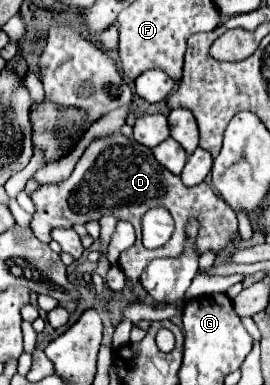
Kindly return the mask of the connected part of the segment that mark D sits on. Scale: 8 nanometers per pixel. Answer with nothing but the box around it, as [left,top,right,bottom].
[30,133,238,301]

